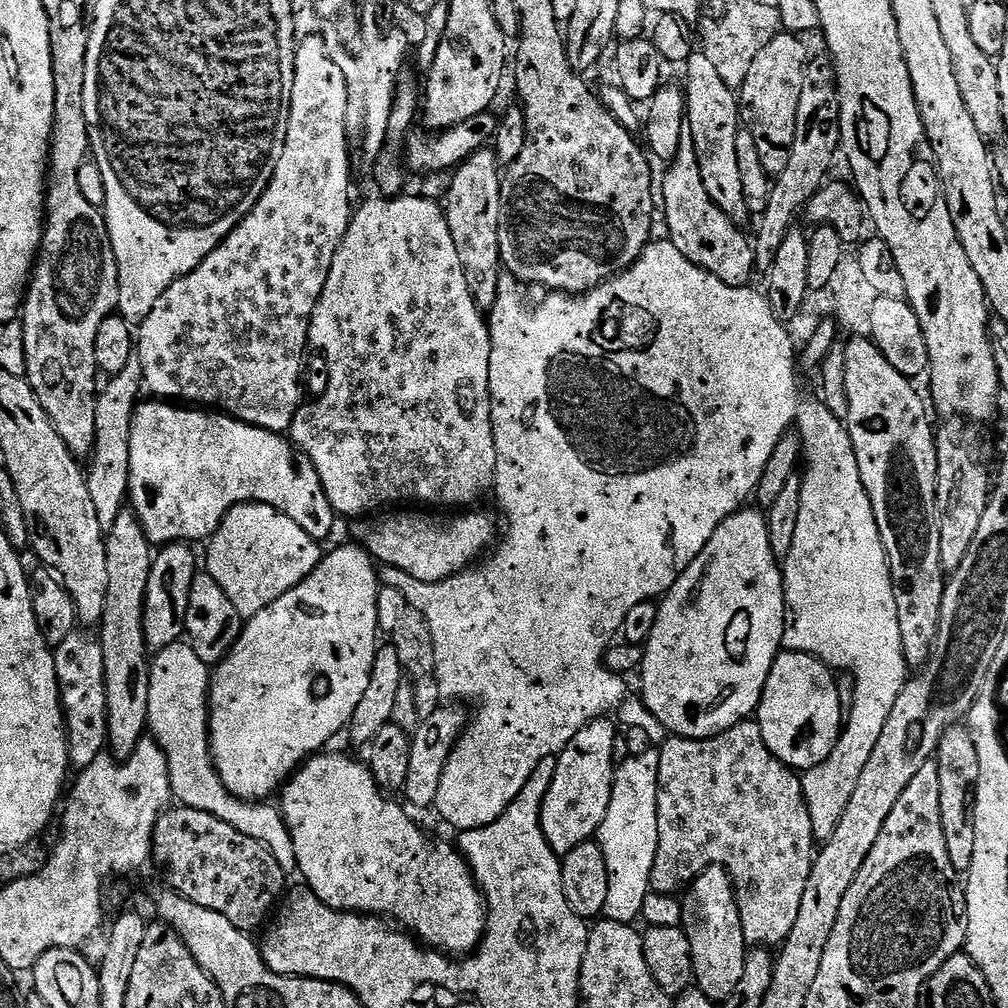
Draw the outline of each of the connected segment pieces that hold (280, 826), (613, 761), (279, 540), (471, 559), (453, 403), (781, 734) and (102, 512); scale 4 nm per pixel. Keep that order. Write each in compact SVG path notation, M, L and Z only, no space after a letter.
M181 640L178 643L164 647L155 653L151 659L150 699L148 714L149 733L156 739L160 748L167 756L167 766L170 770L170 780L173 797L183 806L203 813L214 814L242 834L258 838L272 848L272 852L286 874L299 871L297 855L295 854L292 835L284 821L283 813L276 807L266 802L253 802L238 799L225 785L212 754L211 745L211 669L196 654L191 643Z
M601 718L578 730L578 734L574 734L572 741L561 750L556 760L556 773L544 799L542 830L557 854L567 854L574 850L574 846L593 839L606 818L606 810L610 810L618 767L617 725L612 725L610 721Z
M240 504L226 514L219 530L207 541L206 571L226 590L242 617L253 616L308 577L322 559L321 545L298 522L270 504Z
M408 510L397 511L400 512L397 516L381 515L376 518L381 520L374 521L369 528L364 522L357 523L360 525L356 528L355 539L362 542L373 560L389 568L406 570L406 574L414 574L414 578L422 582L445 580L473 567L498 540L496 524L484 512L468 510L463 514L431 516L428 510L404 511Z
M401 194L401 195L399 195L399 196L393 196L393 197L391 197L391 198L379 198L379 199L380 199L380 200L368 200L368 201L366 201L366 202L365 202L365 204L364 204L364 205L362 205L362 206L361 206L361 208L360 208L360 205L359 205L359 207L357 207L357 208L356 208L356 209L355 209L355 211L353 211L353 214L352 214L352 219L351 219L351 220L349 220L349 221L348 221L348 229L347 229L347 230L346 230L346 234L345 234L345 235L344 235L344 237L343 237L343 238L342 238L342 242L341 242L341 243L340 243L340 245L339 245L339 246L338 246L338 254L336 254L336 255L335 255L335 256L334 256L334 262L333 262L333 263L332 263L332 265L331 265L331 266L330 266L330 274L329 274L329 275L328 275L328 277L327 277L327 278L326 278L326 286L325 286L325 287L324 287L324 289L323 289L323 290L322 290L322 298L318 298L318 306L317 306L317 307L316 307L316 308L315 308L315 309L314 309L314 311L312 311L312 325L311 325L311 326L310 326L310 330L309 330L309 331L308 331L308 338L309 338L309 341L310 341L310 344L311 344L311 347L312 347L312 348L313 348L313 349L315 349L315 348L321 348L321 350L322 350L322 351L324 351L324 356L325 356L325 358L326 358L326 359L328 359L328 385L326 385L326 386L325 386L325 388L324 388L324 393L322 393L322 394L321 394L321 396L320 396L320 397L318 397L318 398L317 398L317 400L316 400L316 405L314 405L314 406L313 406L313 408L308 408L308 406L304 406L304 407L301 407L301 409L300 409L300 411L299 411L299 412L297 412L297 413L296 413L296 415L295 415L295 416L293 416L293 417L292 417L292 426L291 426L291 429L290 429L290 436L291 436L291 435L292 435L292 436L293 436L293 437L292 437L292 436L291 436L291 439L292 439L292 440L293 440L293 441L294 441L294 444L295 444L295 447L296 447L296 448L297 448L297 449L299 449L299 451L300 451L300 452L301 452L301 453L303 453L303 452L302 452L302 451L304 451L304 452L305 452L305 454L306 454L306 455L308 455L308 456L305 456L305 457L307 457L307 459L308 459L308 460L309 460L309 461L310 461L310 463L312 463L312 464L313 464L313 465L314 465L314 467L315 467L315 468L316 468L316 469L317 469L317 470L318 470L318 478L319 478L319 479L320 479L320 481L321 481L321 482L322 482L322 486L323 486L323 487L324 487L324 493L325 493L325 494L326 494L326 498L327 498L327 499L328 499L328 501L329 501L329 502L330 502L330 506L331 506L331 507L332 507L332 508L333 508L333 510L334 510L334 511L335 511L335 512L337 512L337 514L339 514L339 515L340 515L340 516L341 516L341 517L344 517L344 516L360 516L360 517L356 517L356 518L364 518L364 515L366 515L366 514L367 514L367 512L376 512L376 511L377 511L377 512L376 512L376 513L379 513L379 512L380 512L380 511L381 511L381 510L384 510L384 509L380 509L380 510L379 510L379 508L384 508L384 507L386 507L386 506L387 506L387 504L400 504L400 505L396 505L396 506L404 506L404 505L407 505L407 504L404 504L404 503L406 503L406 502L407 502L407 500L417 500L417 502L418 502L418 503L420 503L420 504L417 504L417 505L420 505L420 506L432 506L432 505L428 505L428 504L441 504L441 506L442 506L442 507L444 507L444 508L441 508L441 509L444 509L444 510L460 510L460 509L463 509L463 508L464 508L464 507L465 507L465 506L472 506L472 505L475 505L475 504L472 504L472 503L474 503L474 502L475 502L475 500L480 500L480 499L482 499L482 498L483 498L483 496L484 496L484 495L486 495L486 494L487 494L487 492L488 492L488 495L489 495L489 493L491 493L491 492L492 492L492 491L493 491L493 488L494 488L494 485L495 485L495 482L496 482L496 463L497 463L497 462L498 462L498 454L497 454L497 453L496 453L496 439L495 439L495 438L494 438L494 426L493 426L493 425L492 425L492 420L491 420L491 419L490 419L490 418L489 418L489 416L488 416L488 320L487 320L487 319L486 319L486 316L485 316L485 313L484 313L484 312L483 312L483 311L482 311L482 309L481 309L481 308L479 308L479 307L478 307L478 305L477 305L477 304L476 304L476 302L475 302L475 300L474 300L474 298L473 298L473 297L472 297L472 294L471 294L471 292L470 292L470 286L469 286L469 285L468 285L468 283L467 283L467 282L466 282L466 270L465 270L465 269L464 269L464 267L463 267L463 266L462 266L462 258L458 258L458 246L454 246L454 234L450 234L450 226L449 226L449 225L448 225L448 217L447 217L447 215L446 215L446 212L445 212L445 209L444 209L444 208L443 208L443 207L441 207L441 205L440 205L440 208L439 208L439 206L438 206L438 205L436 205L436 204L435 204L435 202L434 202L434 201L432 201L432 200L427 200L427 198L426 198L426 197L424 197L424 196L408 196L408 195L409 195L409 194Z
M784 650L772 663L762 690L758 723L766 746L793 770L807 770L826 762L840 741L846 708L840 705L840 688L832 676L833 669L805 652Z
M133 358L122 371L111 377L108 385L103 385L96 401L96 451L90 457L92 469L87 469L90 498L94 498L94 510L98 510L98 526L107 534L118 519L118 514L125 511L129 499L130 482L130 430L132 415L141 399L144 375L139 359Z

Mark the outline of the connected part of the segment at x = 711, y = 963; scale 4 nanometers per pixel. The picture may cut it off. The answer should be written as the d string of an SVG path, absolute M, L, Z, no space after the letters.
M708 868L694 883L689 884L682 896L684 905L684 933L690 938L692 957L694 958L695 987L706 993L711 1000L723 1002L734 994L738 982L742 982L744 957L746 955L746 941L742 930L740 917L740 901L732 882L732 877L724 868Z

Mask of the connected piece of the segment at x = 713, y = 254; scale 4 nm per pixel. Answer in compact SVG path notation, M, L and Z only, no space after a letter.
M687 130L682 134L680 149L675 158L667 165L668 173L664 176L664 220L668 223L667 239L690 262L699 268L704 268L711 276L716 276L726 286L742 288L746 286L746 278L754 278L756 268L756 253L751 239L748 240L738 230L737 221L731 220L726 224L728 217L717 204L706 194L706 186L702 186L702 170L698 170L698 158L694 150L694 134Z

